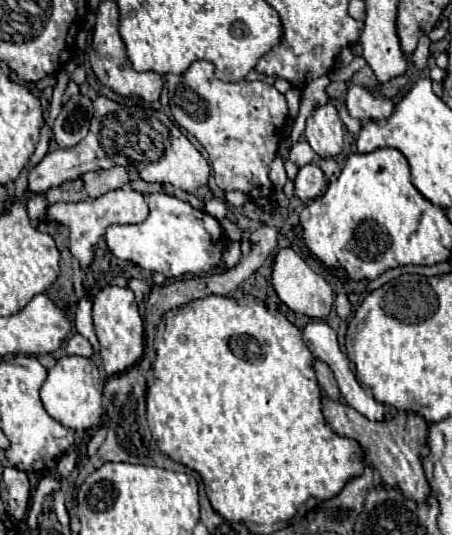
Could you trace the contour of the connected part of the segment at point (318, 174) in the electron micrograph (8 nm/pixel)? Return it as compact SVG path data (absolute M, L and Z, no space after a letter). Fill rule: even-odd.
M317 164L301 166L295 178L295 196L303 202L317 198L323 192L325 186L325 174Z

